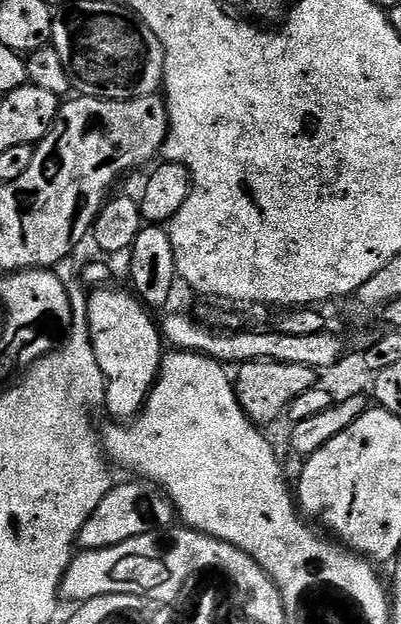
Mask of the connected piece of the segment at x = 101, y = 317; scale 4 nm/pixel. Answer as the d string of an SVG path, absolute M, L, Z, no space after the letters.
M95 288L87 299L87 331L93 344L93 356L97 356L97 364L101 368L103 378L107 381L107 400L105 410L115 420L131 420L142 411L151 394L155 381L159 379L159 369L163 363L165 343L160 327L151 323L148 307L134 293L126 294L123 290L112 288Z

